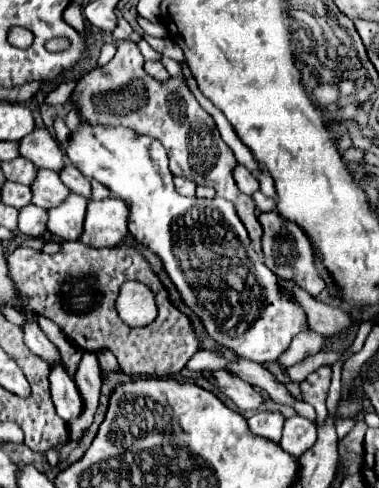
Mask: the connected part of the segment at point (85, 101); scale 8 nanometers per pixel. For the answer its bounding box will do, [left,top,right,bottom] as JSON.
[70,40,262,256]

